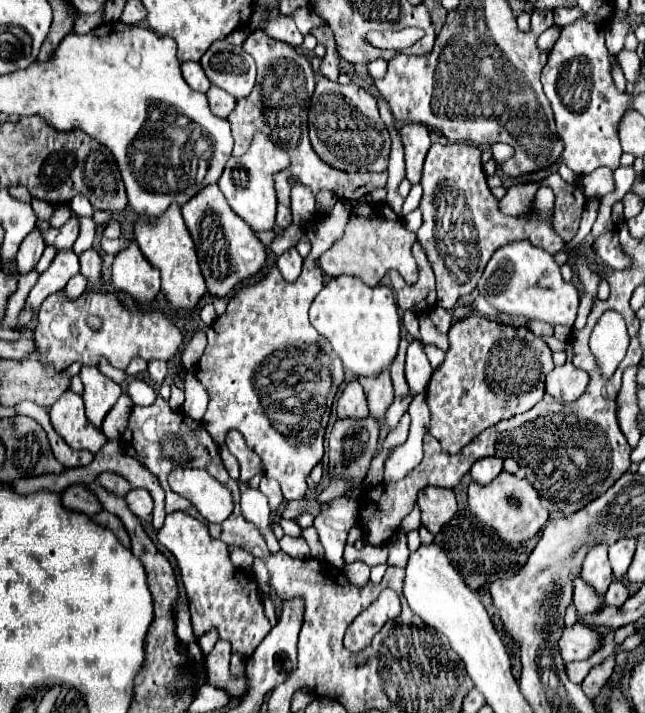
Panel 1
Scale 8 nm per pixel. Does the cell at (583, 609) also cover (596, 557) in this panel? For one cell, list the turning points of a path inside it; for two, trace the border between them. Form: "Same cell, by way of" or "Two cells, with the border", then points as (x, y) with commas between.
Two cells, with the border (581, 575), (583, 576), (584, 581), (586, 581), (586, 583), (589, 583), (592, 587), (595, 587), (595, 590), (599, 592), (601, 596), (604, 596)

